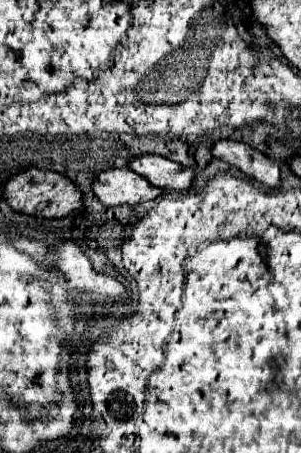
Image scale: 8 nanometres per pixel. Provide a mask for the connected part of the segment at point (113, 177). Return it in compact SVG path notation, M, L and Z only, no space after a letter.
M129 168L101 172L93 184L93 192L105 206L135 206L141 202L151 202L163 194L161 188L155 188L149 180Z

